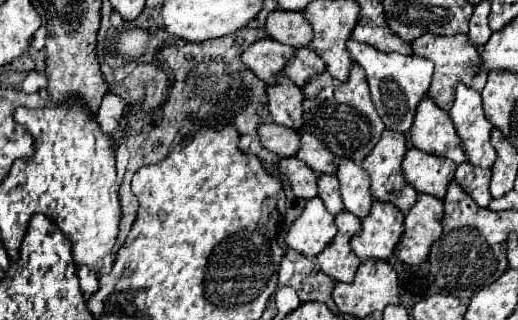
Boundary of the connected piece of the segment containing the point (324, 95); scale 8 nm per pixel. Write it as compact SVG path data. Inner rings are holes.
M360 65L352 67L350 79L346 83L334 79L328 71L324 71L322 75L314 77L308 83L308 87L304 87L302 91L306 95L306 99L304 99L304 127L306 127L306 131L316 135L320 141L324 141L328 145L328 149L338 159L350 157L354 163L362 163L366 159L366 155L370 153L370 149L374 149L374 145L380 141L382 131L384 131L384 123L382 123L382 119L378 117L378 113L374 109L374 103L370 99L370 89L368 89L368 83L366 83L366 75L360 69Z

